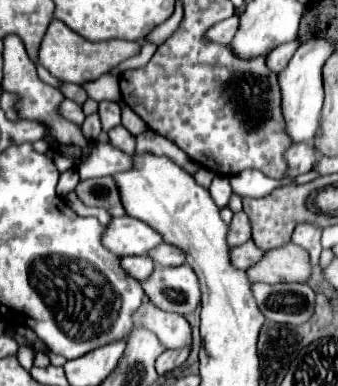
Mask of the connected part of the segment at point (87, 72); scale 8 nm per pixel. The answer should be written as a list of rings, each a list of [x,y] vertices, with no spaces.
[[[51,20],[43,42],[39,50],[39,64],[47,68],[53,76],[57,76],[63,82],[73,82],[73,84],[83,84],[97,80],[99,76],[107,74],[111,68],[115,68],[119,62],[139,54],[139,44],[137,42],[127,42],[127,40],[107,40],[107,42],[87,42],[79,34],[75,34],[71,28],[67,28],[59,20]]]

